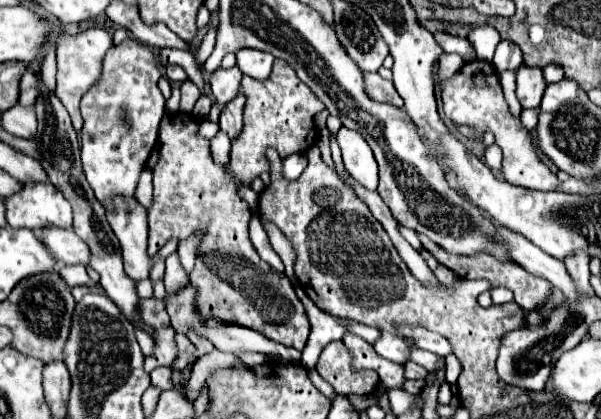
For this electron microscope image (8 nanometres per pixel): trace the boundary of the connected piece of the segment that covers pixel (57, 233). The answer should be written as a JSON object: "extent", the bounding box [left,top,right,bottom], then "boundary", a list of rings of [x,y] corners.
{"extent":[42,227,90,265],"boundary":[[[48,227],[42,229],[42,243],[58,261],[58,265],[72,265],[72,263],[88,263],[90,251],[88,245],[72,231],[72,229],[56,229]]]}

